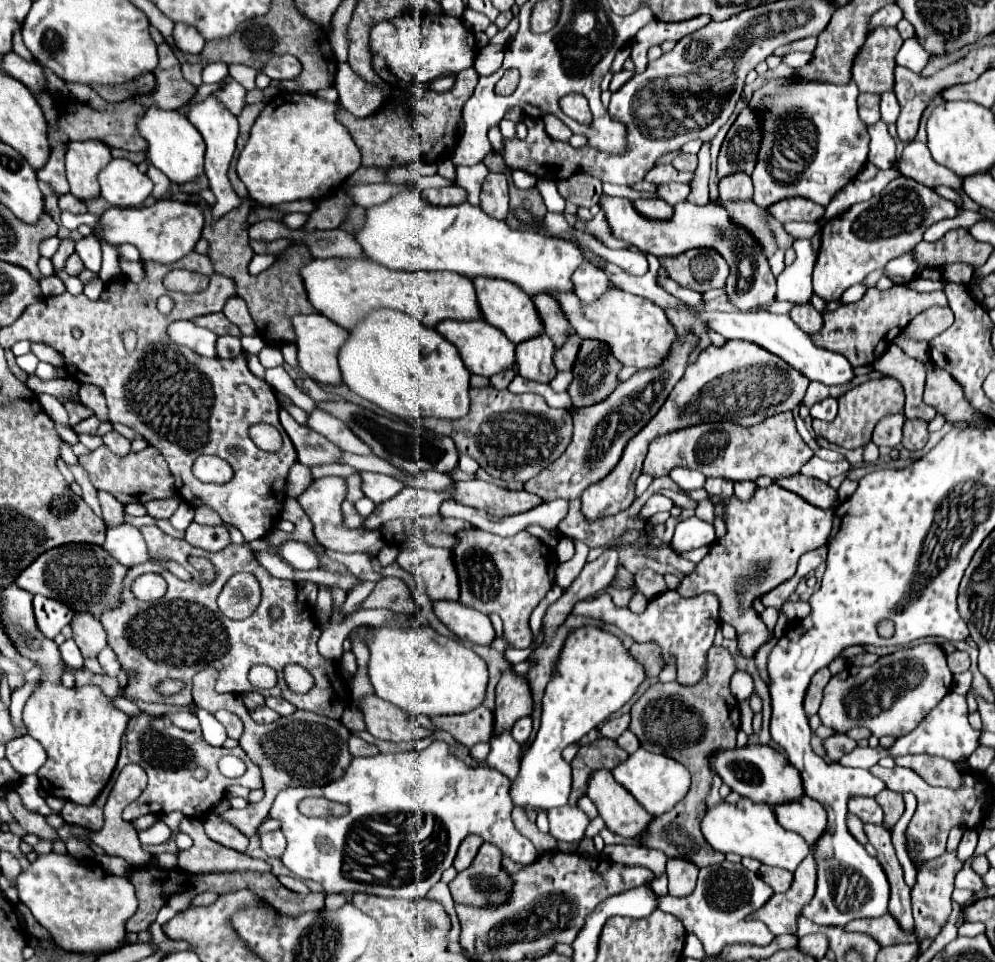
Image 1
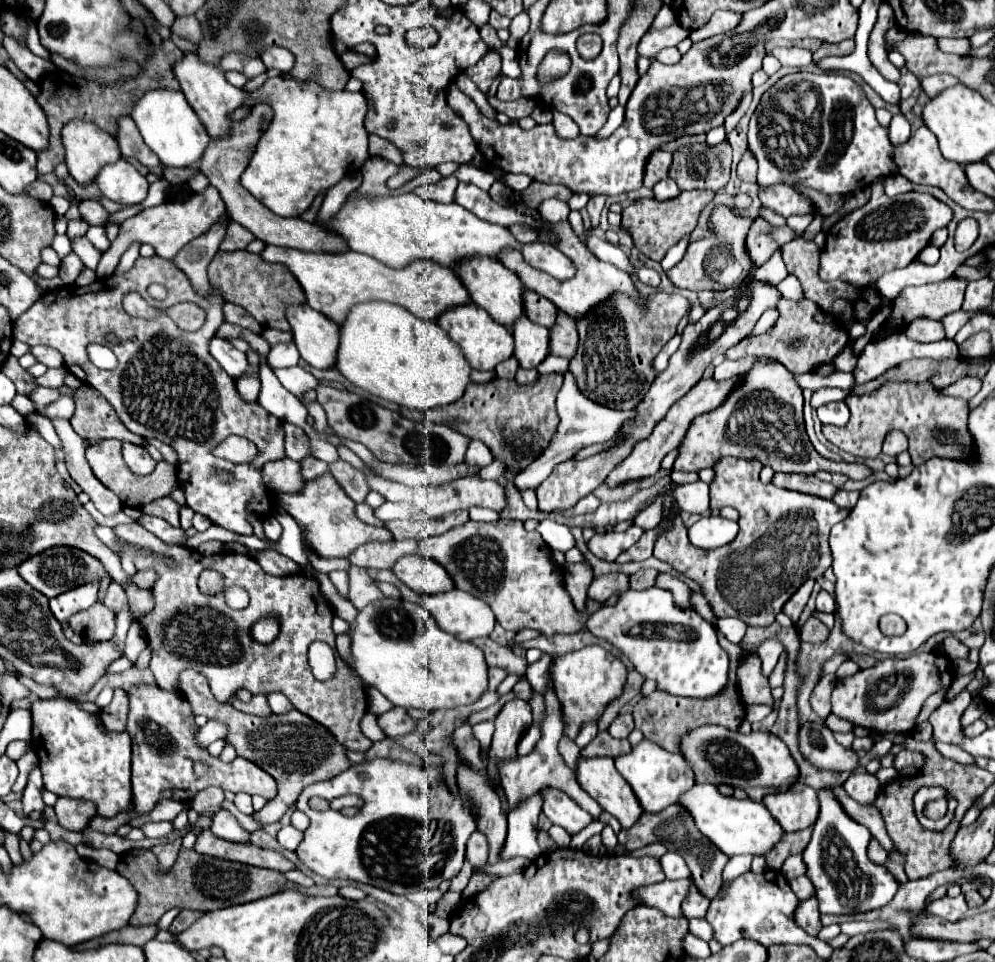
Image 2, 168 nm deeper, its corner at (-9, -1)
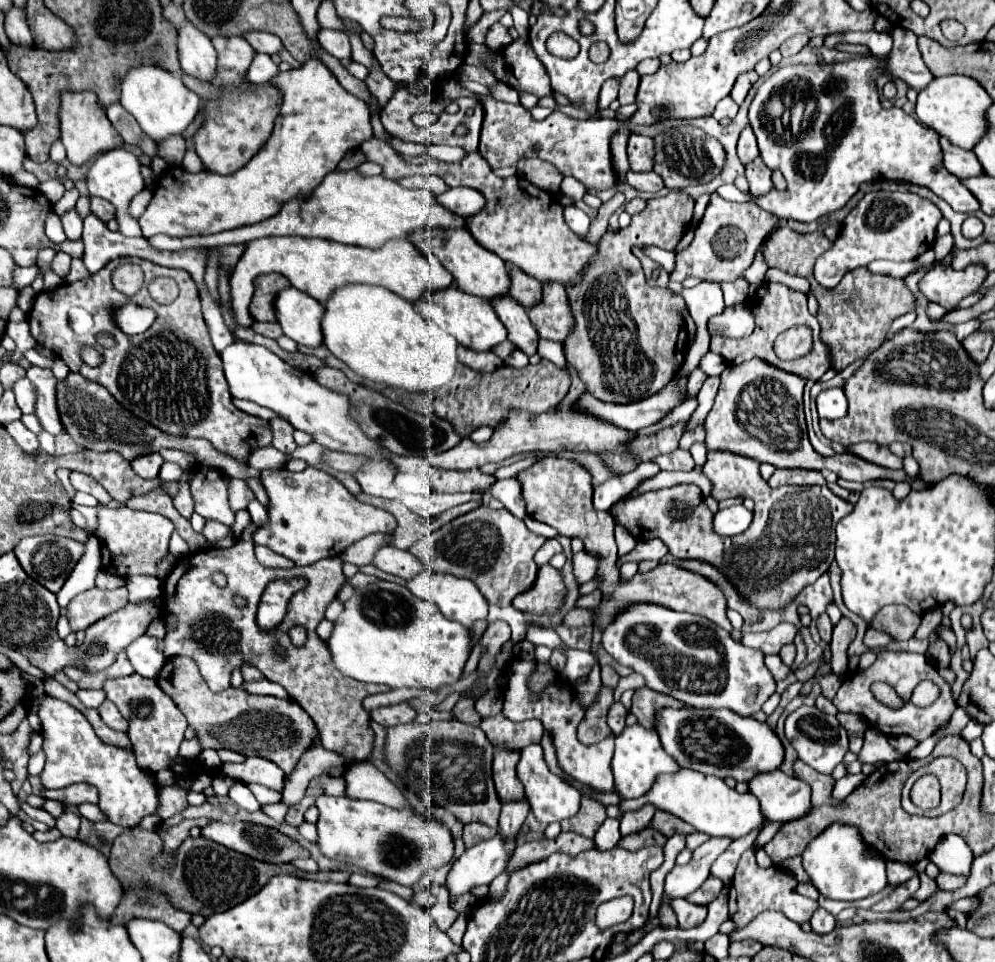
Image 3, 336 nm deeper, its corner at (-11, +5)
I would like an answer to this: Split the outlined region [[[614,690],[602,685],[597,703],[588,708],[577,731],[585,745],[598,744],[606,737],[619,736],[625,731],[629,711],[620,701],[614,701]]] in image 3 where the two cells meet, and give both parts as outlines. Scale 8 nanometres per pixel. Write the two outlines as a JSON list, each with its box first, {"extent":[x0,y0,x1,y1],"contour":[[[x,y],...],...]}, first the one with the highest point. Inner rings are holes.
[{"extent":[577,685,615,745],"contour":[[[602,685],[597,703],[588,708],[577,731],[578,740],[585,745],[598,744],[606,737],[615,737],[607,724],[607,716],[614,704],[614,690]]]},{"extent":[607,701,629,736],"contour":[[[614,701],[607,716],[607,724],[615,736],[619,736],[625,731],[626,719],[629,711],[620,701]]]}]

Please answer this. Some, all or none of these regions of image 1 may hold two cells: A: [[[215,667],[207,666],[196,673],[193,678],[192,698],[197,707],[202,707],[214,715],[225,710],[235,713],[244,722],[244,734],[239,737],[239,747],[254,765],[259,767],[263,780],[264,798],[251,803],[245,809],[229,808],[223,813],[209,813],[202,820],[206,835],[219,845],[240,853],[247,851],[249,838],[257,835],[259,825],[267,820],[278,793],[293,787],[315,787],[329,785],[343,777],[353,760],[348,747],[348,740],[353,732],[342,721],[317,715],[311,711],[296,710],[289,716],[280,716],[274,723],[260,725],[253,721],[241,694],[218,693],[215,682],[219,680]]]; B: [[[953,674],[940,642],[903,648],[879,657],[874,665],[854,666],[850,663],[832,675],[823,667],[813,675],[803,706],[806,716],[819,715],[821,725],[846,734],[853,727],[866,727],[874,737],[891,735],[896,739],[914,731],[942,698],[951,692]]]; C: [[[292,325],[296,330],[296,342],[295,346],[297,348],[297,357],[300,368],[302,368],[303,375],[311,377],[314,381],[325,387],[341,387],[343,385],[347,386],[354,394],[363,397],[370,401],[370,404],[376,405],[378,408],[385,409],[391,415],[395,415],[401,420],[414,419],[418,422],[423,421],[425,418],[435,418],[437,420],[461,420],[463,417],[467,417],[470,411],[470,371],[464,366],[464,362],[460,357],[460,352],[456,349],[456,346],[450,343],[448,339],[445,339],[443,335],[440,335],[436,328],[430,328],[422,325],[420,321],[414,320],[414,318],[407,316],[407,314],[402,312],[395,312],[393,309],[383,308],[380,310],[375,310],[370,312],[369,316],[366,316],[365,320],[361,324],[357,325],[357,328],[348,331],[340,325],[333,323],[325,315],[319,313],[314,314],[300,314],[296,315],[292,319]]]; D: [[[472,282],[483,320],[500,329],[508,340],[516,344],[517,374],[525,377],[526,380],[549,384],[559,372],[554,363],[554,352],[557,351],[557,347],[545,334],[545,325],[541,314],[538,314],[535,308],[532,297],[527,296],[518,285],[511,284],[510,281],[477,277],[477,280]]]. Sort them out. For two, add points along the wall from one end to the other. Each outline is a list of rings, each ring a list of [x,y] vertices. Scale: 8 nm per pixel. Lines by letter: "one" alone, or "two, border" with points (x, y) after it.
A: two, border (217, 814), (220, 819), (225, 820), (249, 837)
B: two, border (833, 675), (823, 688), (822, 700), (817, 713)
C: two, border (349, 332), (337, 352), (338, 367), (344, 384)
D: two, border (544, 334), (533, 336), (516, 345)

